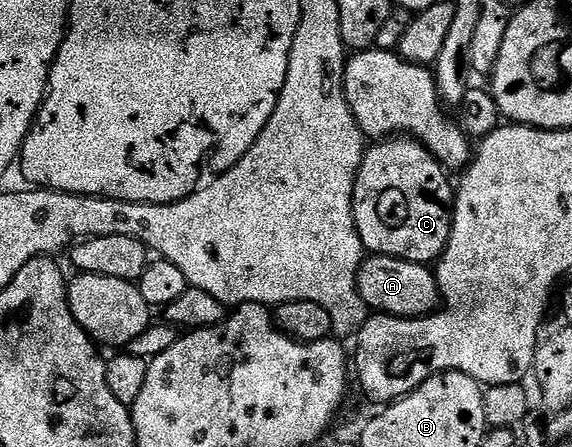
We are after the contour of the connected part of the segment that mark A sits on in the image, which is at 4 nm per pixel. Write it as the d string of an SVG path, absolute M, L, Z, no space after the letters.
M388 255L364 258L359 266L359 296L375 313L386 313L400 319L426 317L440 306L439 283L434 270L421 263L410 263L404 259L390 259Z

